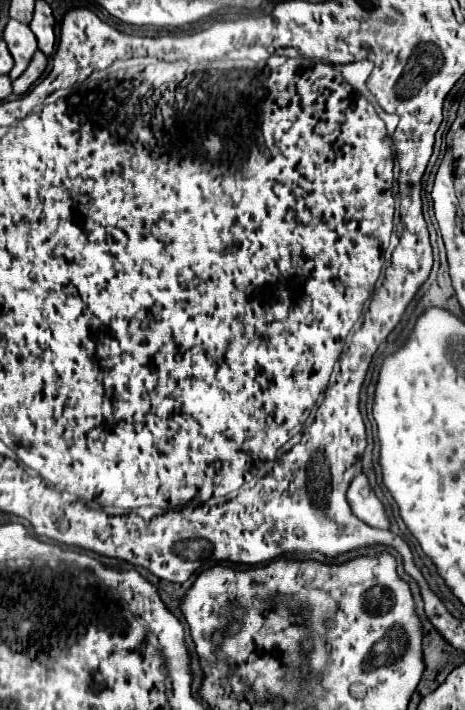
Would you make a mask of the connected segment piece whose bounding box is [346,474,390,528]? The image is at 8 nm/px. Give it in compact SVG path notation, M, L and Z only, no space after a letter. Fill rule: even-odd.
M360 474L352 480L346 498L348 498L348 504L354 512L354 516L360 518L362 522L370 524L372 528L388 528L390 526L390 522L384 514L384 508L382 508L380 500L374 496L364 474Z

